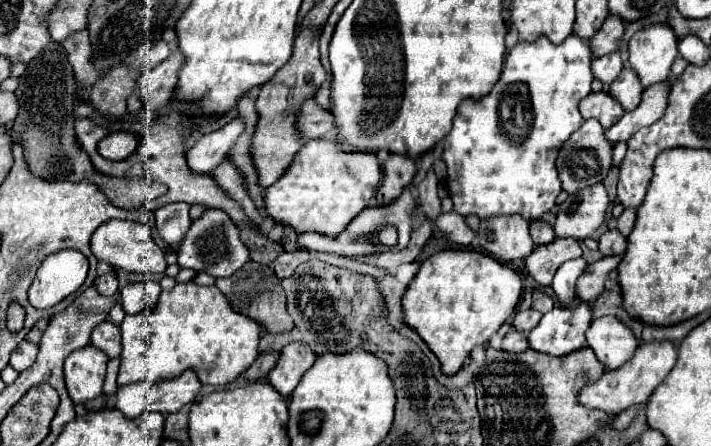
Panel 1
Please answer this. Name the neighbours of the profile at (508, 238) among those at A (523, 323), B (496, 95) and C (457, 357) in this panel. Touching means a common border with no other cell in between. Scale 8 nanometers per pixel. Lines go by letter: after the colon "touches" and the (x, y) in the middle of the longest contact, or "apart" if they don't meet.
A: apart
B: touches (508, 214)
C: touches (493, 257)

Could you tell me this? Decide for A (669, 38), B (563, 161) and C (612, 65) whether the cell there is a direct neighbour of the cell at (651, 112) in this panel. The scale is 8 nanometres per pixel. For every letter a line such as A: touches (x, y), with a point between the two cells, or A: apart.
A: touches (655, 83)
B: touches (607, 138)
C: apart

